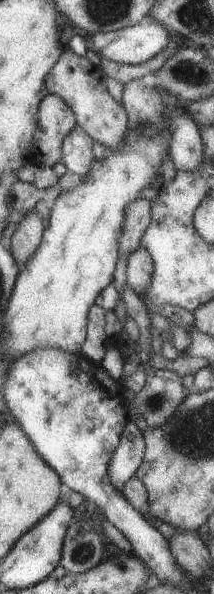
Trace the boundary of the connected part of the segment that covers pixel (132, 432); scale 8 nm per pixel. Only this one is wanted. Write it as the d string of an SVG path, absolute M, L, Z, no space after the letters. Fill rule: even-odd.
M129 420L108 466L109 478L120 491L125 482L140 468L144 461L145 451L146 442L142 431L137 424Z

